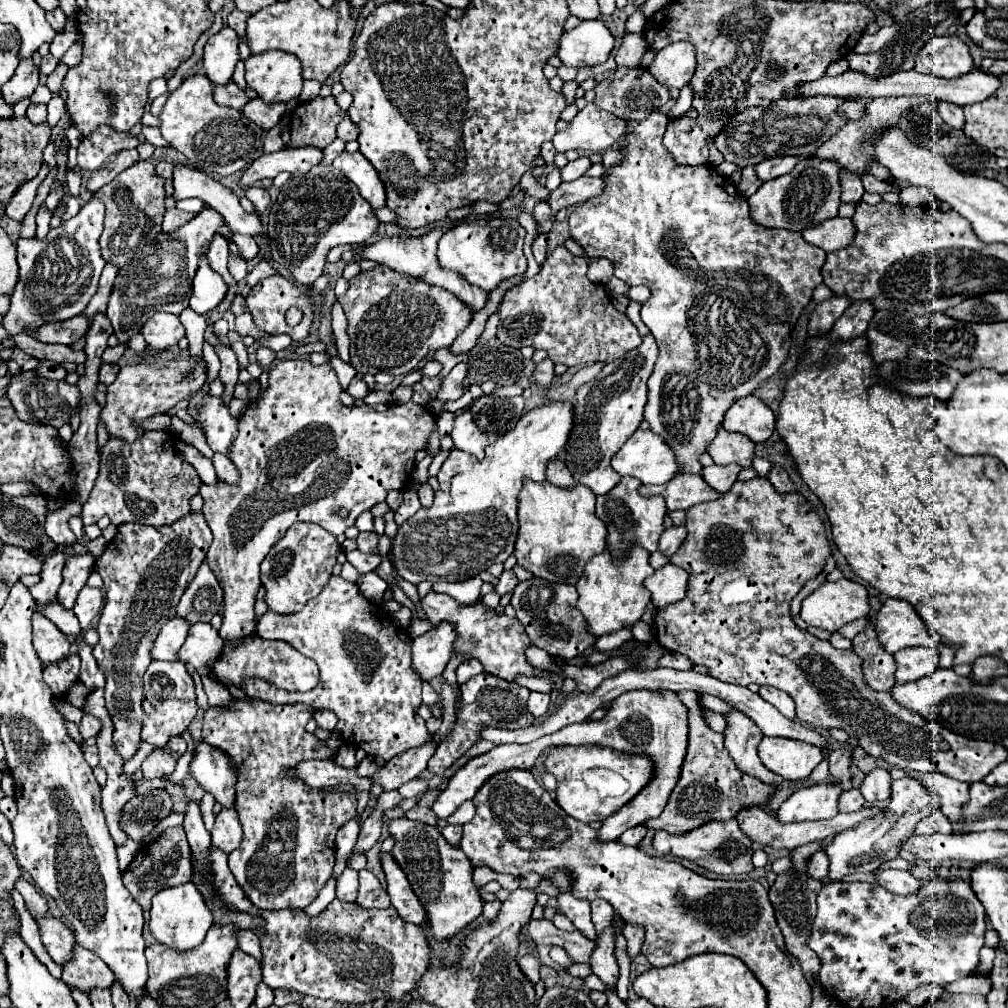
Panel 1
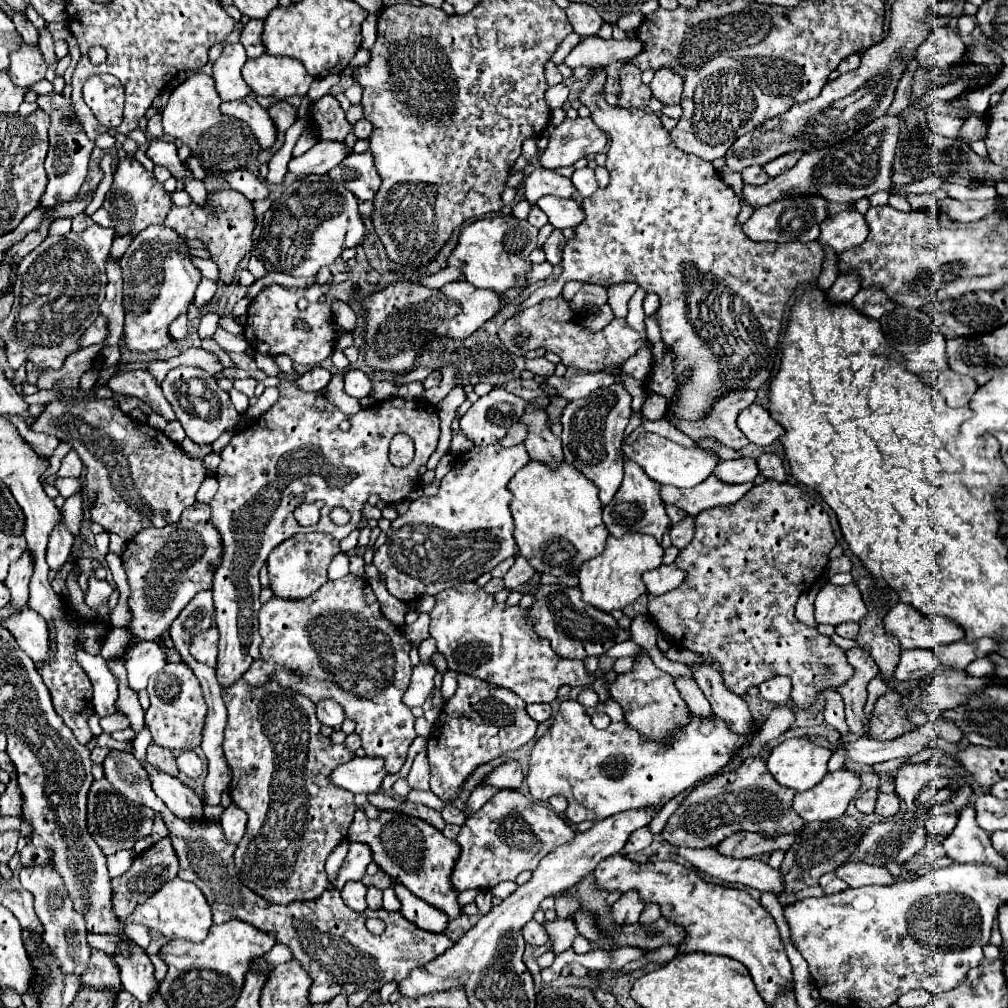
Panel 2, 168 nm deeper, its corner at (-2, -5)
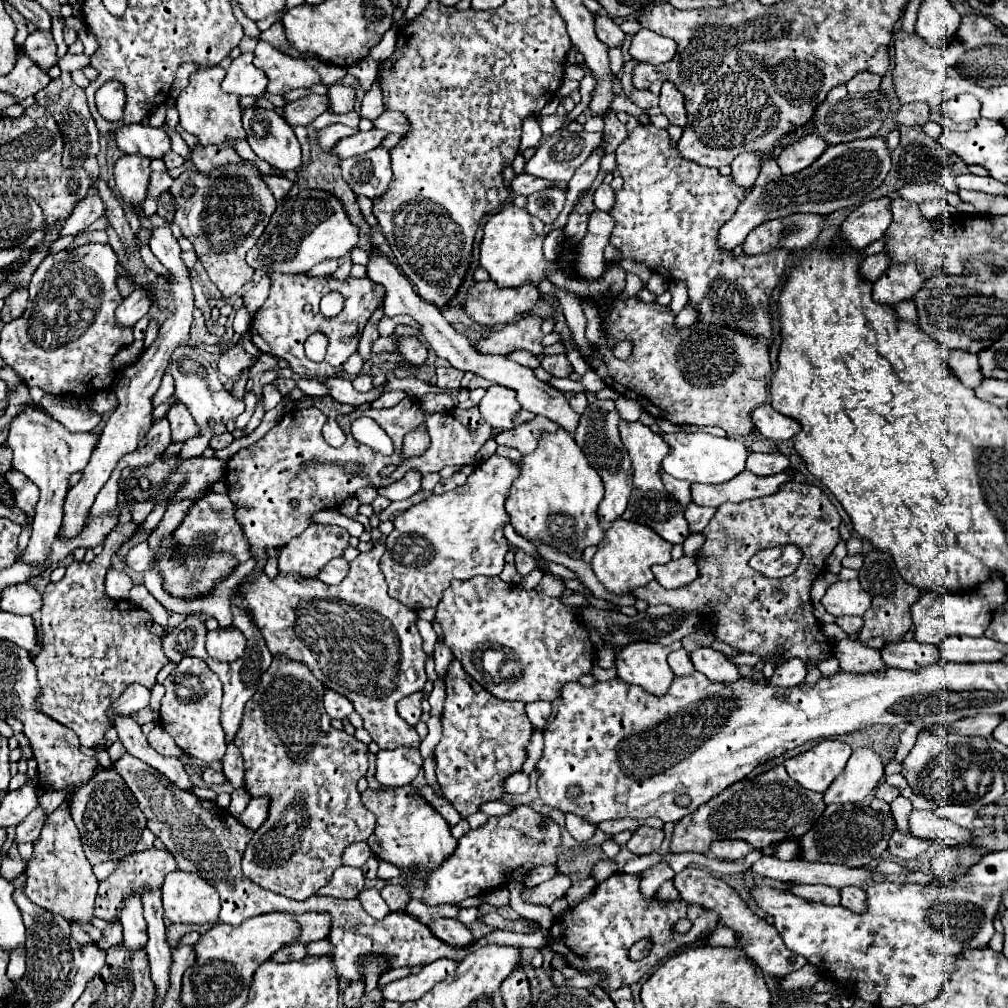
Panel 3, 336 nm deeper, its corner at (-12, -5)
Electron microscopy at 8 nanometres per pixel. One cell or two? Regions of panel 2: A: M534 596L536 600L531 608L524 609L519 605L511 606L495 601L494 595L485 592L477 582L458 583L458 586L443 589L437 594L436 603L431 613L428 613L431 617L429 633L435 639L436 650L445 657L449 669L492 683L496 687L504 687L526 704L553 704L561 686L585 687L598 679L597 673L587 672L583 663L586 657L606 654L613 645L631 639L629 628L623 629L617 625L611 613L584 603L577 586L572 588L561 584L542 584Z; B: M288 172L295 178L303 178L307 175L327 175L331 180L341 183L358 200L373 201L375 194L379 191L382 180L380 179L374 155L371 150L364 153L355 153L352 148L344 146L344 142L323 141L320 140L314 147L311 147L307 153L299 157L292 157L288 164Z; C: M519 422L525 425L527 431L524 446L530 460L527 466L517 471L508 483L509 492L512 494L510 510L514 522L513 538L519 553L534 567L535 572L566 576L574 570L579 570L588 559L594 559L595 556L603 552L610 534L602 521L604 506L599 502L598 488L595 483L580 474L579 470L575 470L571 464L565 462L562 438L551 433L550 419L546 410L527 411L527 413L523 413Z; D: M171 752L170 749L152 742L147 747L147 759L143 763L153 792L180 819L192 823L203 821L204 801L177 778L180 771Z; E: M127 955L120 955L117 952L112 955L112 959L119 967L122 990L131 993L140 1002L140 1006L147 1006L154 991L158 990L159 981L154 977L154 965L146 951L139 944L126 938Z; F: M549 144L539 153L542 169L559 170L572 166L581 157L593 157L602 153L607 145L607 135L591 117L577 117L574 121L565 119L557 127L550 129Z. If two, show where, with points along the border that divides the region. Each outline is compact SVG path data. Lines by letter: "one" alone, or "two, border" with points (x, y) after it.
A: two, border (530, 609), (527, 616), (532, 621), (535, 633), (545, 638), (560, 656), (582, 660)
B: two, border (352, 152), (348, 153), (326, 174)
C: two, border (530, 459), (542, 461), (550, 466), (557, 465), (563, 460)
D: two, border (145, 760), (161, 770), (176, 777)
E: one
F: one

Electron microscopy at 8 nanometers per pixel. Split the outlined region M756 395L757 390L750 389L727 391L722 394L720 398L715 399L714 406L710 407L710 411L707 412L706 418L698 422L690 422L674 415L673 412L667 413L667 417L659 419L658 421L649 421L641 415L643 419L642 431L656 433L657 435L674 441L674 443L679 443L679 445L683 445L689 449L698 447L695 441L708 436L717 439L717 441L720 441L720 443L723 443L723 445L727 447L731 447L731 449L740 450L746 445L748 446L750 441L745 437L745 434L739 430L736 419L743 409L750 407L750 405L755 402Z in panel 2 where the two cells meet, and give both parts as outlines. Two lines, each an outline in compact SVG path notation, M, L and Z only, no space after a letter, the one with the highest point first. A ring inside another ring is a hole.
M731 390L715 399L706 418L698 422L690 422L673 412L667 413L668 422L694 441L705 436L713 437L727 447L740 450L750 444L739 427L736 419L739 413L755 402L757 390Z
M643 415L641 416L643 419L642 431L656 433L657 435L665 437L670 441L674 441L674 443L679 443L679 445L683 445L689 449L698 447L694 440L687 437L685 433L679 431L677 427L673 427L673 425L668 422L667 417L659 419L658 421L649 421L648 419L645 419Z

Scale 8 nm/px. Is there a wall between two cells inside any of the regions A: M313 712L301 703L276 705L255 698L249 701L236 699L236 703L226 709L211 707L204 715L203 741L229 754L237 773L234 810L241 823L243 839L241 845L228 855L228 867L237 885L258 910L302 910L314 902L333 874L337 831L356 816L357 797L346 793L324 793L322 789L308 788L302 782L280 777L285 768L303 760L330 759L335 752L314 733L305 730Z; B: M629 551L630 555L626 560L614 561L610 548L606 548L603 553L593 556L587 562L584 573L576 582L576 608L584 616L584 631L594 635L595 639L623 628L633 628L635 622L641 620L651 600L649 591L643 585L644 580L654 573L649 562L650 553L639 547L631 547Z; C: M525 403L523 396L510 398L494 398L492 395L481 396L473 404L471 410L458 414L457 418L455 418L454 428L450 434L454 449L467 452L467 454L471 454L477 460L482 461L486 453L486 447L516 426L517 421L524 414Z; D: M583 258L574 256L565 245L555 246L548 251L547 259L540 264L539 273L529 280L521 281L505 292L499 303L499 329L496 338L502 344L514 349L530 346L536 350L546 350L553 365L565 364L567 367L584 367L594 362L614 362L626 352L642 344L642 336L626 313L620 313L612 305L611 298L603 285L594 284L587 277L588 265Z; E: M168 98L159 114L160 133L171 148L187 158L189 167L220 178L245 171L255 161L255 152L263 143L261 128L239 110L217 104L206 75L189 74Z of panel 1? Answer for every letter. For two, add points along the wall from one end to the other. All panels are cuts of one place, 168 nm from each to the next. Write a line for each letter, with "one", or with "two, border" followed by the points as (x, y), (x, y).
A: one
B: one
C: one
D: one
E: one

